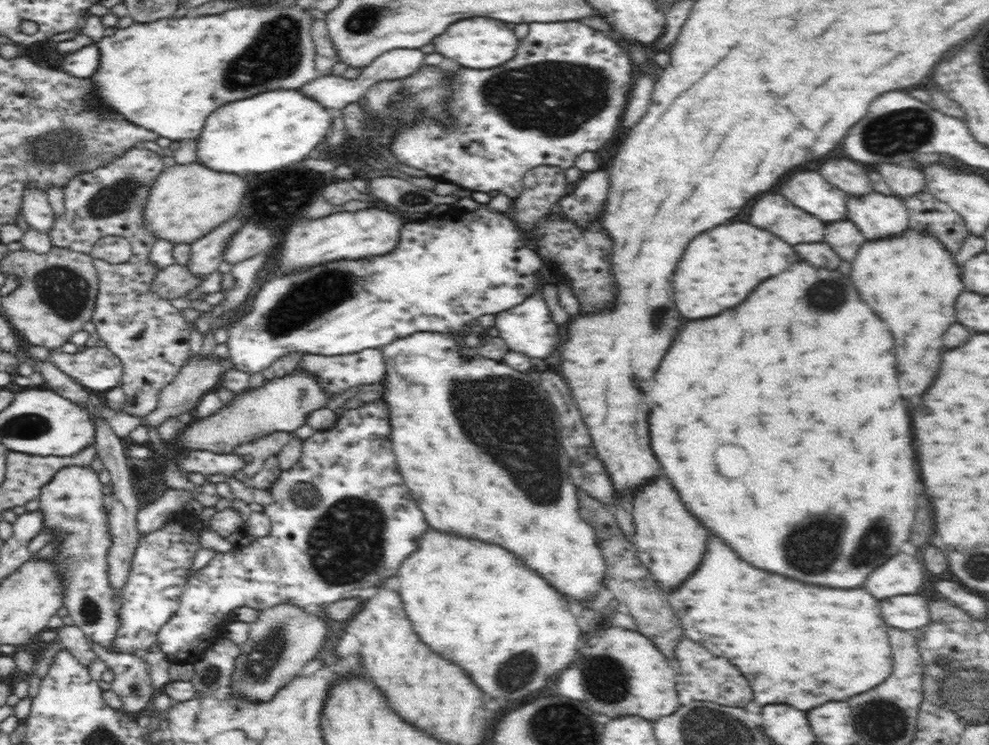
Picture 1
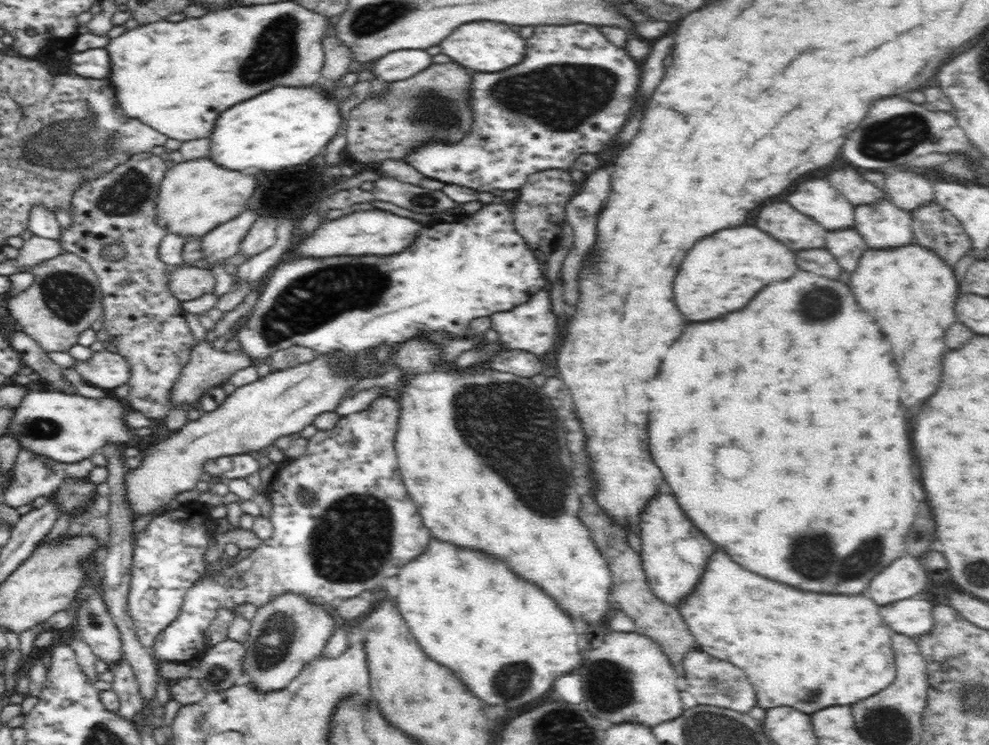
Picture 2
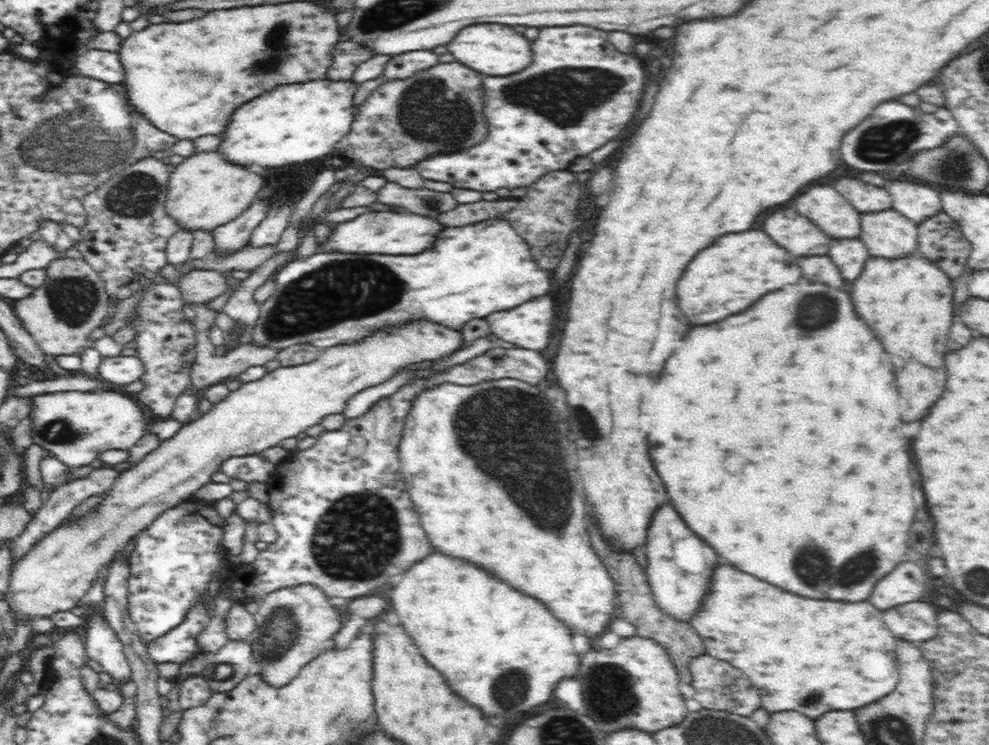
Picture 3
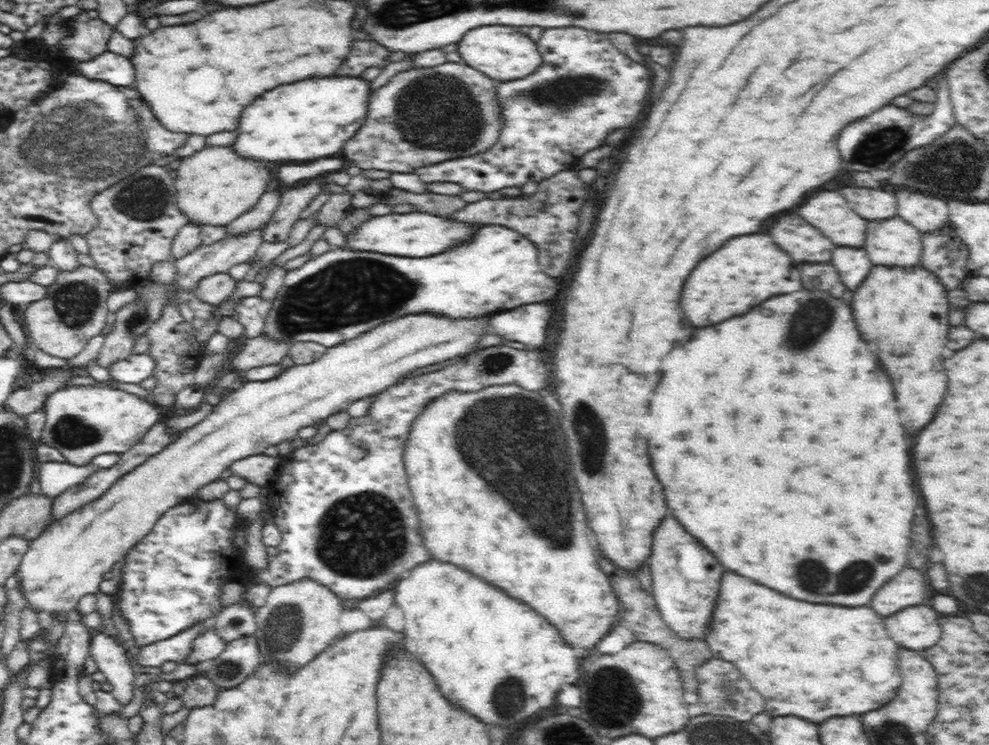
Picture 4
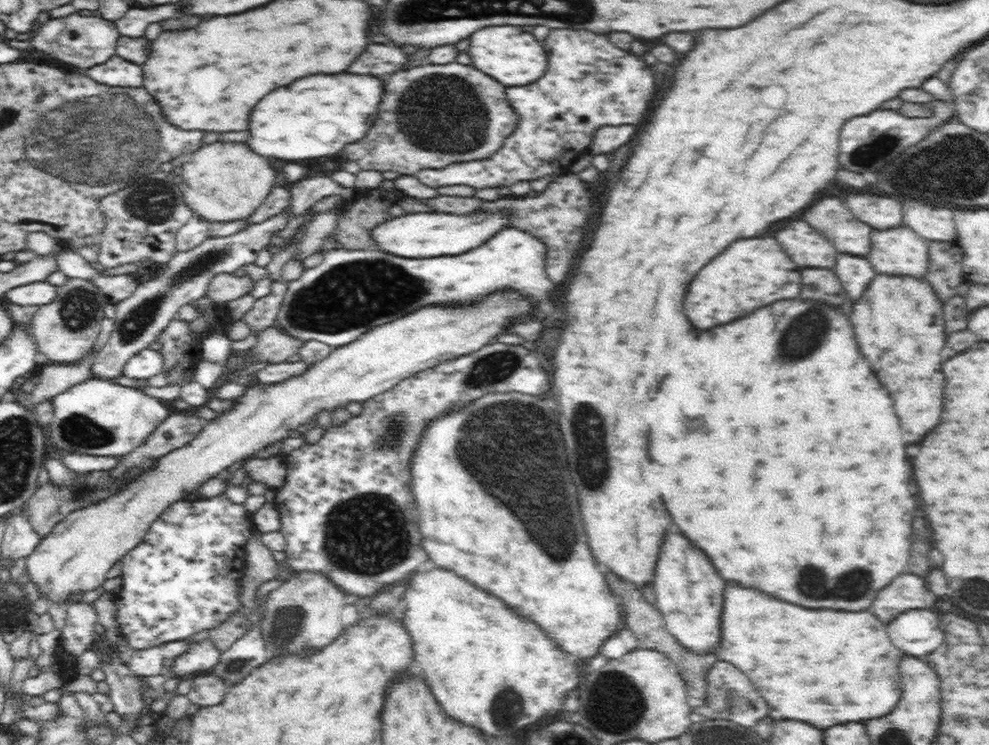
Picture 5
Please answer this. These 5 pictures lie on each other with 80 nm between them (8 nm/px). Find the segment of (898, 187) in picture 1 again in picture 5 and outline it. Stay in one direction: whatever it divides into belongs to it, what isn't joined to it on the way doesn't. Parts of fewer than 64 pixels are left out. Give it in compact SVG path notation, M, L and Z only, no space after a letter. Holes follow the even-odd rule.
M911 198L901 200L903 223L928 241L956 244L958 233L952 210Z

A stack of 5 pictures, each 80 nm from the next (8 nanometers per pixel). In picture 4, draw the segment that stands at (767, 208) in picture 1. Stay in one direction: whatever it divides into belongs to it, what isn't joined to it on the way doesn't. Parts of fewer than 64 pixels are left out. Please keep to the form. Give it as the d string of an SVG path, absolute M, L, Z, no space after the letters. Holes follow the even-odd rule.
M786 214L786 218L778 218L778 222L772 224L774 230L770 230L770 236L782 250L786 250L796 262L829 262L835 244L830 238L824 236L818 228L812 226L809 221L801 216Z

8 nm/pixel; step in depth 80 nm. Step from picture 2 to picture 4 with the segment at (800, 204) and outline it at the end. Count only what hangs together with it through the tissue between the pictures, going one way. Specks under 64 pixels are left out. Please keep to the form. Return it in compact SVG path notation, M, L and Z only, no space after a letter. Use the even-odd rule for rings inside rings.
M820 190L801 203L798 214L835 245L864 245L866 222L836 190Z

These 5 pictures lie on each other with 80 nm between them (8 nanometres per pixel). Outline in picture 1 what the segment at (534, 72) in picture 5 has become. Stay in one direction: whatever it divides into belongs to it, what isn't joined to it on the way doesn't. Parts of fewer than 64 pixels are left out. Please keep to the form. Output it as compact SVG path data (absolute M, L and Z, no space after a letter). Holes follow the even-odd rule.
M468 18L466 22L456 22L450 30L438 38L438 42L431 42L435 52L452 59L467 69L493 69L494 66L504 65L516 54L519 44L518 38L504 22L494 22L490 18Z

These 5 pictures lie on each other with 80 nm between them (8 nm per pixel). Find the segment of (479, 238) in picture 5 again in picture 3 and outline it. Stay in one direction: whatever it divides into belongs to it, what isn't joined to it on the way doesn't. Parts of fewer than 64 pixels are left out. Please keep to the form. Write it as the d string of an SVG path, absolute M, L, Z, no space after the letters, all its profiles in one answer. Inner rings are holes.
M368 211L359 214L353 219L338 222L336 227L330 228L326 239L318 242L320 253L333 253L338 251L344 254L383 254L383 255L402 255L418 254L426 248L432 248L436 244L436 238L440 236L441 230L445 228L436 218L418 216L416 213L395 213L393 211Z

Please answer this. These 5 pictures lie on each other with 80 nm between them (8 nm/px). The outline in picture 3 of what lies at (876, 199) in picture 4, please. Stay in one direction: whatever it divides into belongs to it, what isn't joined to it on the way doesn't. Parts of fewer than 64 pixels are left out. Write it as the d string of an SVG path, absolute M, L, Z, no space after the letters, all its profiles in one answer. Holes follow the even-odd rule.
M842 176L834 182L834 188L847 198L859 213L876 213L892 207L890 193L885 187L862 182L859 178Z

